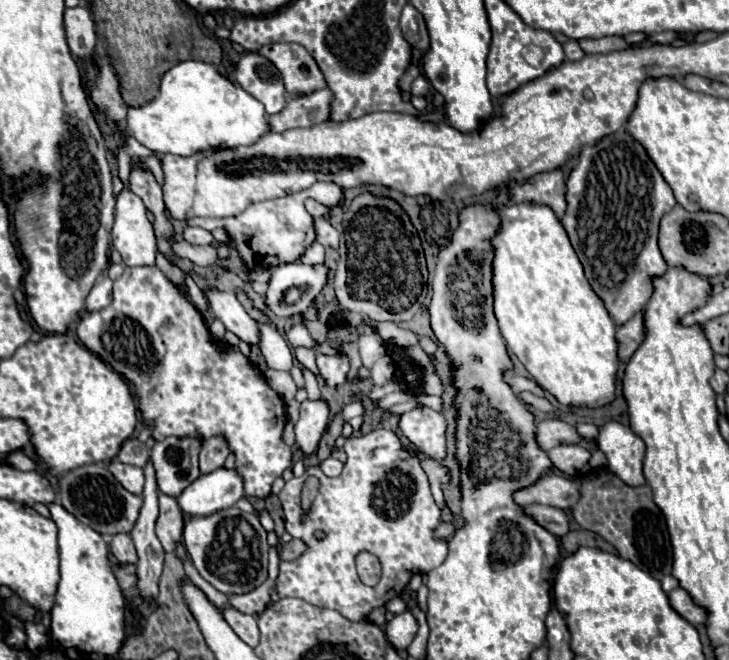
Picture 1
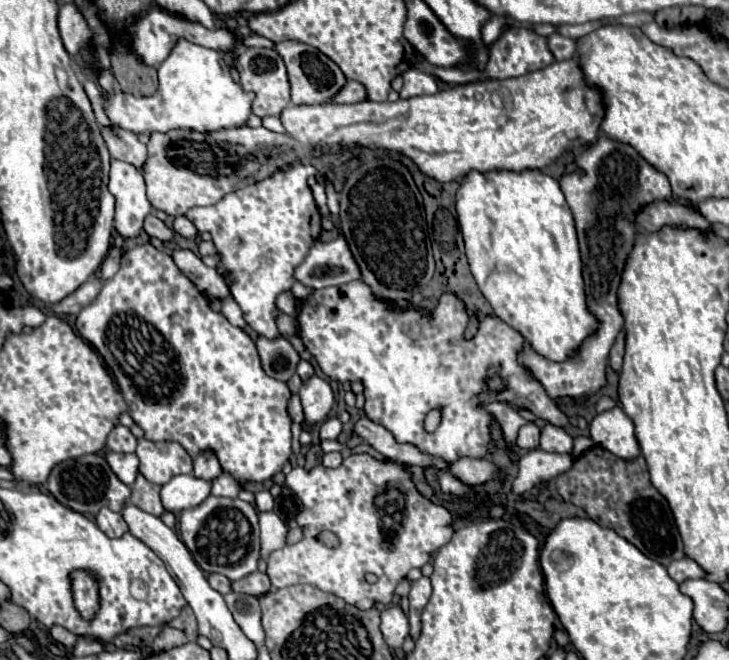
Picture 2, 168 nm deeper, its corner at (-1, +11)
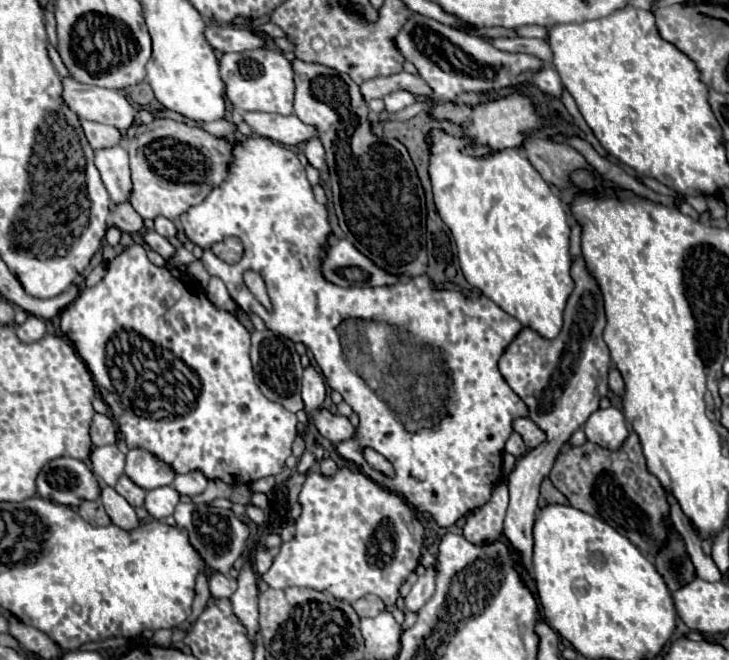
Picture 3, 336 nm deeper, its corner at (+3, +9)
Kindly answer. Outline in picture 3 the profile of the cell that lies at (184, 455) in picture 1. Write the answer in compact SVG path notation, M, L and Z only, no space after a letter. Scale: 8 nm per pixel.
M132 449L126 455L126 469L124 473L142 489L150 491L156 487L170 485L174 481L174 471L170 465L162 463L156 455L142 451L142 449Z

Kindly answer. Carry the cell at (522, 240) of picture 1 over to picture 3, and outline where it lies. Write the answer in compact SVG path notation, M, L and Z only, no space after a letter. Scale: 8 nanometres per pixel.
M444 129L428 131L426 143L430 145L428 173L434 203L456 241L458 261L466 281L478 287L506 313L516 317L524 327L532 327L542 337L554 339L562 329L564 305L574 287L568 253L570 227L560 197L554 195L552 187L538 175L538 171L534 171L530 161L518 149L508 147L502 151L490 151L484 157L474 157L466 153L472 145L468 135L450 135Z

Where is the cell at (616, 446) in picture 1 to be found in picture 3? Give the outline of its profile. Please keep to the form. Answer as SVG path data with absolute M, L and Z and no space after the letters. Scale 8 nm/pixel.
M608 407L598 409L590 415L590 419L584 425L584 433L588 441L598 443L600 447L618 449L628 437L628 425L620 409Z

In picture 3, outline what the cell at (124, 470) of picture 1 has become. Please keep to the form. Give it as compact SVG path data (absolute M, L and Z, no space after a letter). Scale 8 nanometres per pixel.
M116 445L94 447L90 453L90 467L98 481L114 487L118 477L124 473L124 455L118 451Z

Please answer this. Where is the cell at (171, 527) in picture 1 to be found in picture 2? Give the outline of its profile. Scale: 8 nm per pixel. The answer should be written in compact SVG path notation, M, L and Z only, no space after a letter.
M138 475L136 483L132 485L130 501L132 501L132 505L140 507L142 511L156 515L156 517L162 517L166 513L166 509L164 509L162 499L160 499L160 489L162 489L160 485L154 485L154 483L146 481L146 477Z

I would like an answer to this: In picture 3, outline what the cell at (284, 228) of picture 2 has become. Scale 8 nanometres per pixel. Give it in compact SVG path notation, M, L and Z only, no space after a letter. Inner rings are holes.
M248 137L242 141L234 141L232 161L228 165L226 179L218 187L214 187L214 191L210 191L210 195L200 205L194 205L188 211L184 211L180 215L180 225L186 237L194 245L202 247L202 263L206 271L224 281L232 299L246 313L256 313L270 331L282 333L294 343L300 341L314 353L328 385L336 389L352 407L352 411L360 417L358 429L364 439L358 445L372 447L378 453L382 453L394 465L396 477L388 479L382 473L372 471L360 453L342 455L348 463L354 463L374 483L402 495L406 503L414 507L414 511L432 515L432 519L440 527L454 525L458 519L466 517L468 513L476 513L482 505L490 501L492 489L502 477L502 449L508 435L512 433L512 419L528 417L526 405L508 387L508 383L498 371L500 355L522 329L522 323L518 323L518 319L502 311L486 295L482 295L480 301L480 297L464 297L460 291L432 289L428 285L428 275L416 275L398 281L396 285L365 288L338 287L322 279L320 251L328 245L328 237L332 235L328 209L326 205L320 205L314 199L304 165L298 161L296 153L264 137ZM230 235L238 237L244 245L244 255L234 265L228 265L214 253L210 253L210 247L214 243ZM246 269L252 269L262 275L272 301L272 311L258 303L254 295L248 295L248 289L242 281L242 273ZM376 327L382 327L386 331L386 337L382 337L382 343L378 347L372 347L372 339L368 339L366 333L380 331Z

